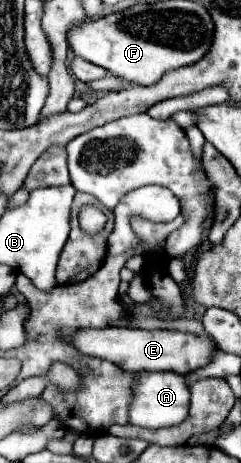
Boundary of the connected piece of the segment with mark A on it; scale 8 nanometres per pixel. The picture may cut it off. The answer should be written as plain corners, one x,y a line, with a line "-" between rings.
140,372
134,384
134,396
130,404
130,424
142,428
166,428
178,426
186,420
190,410
190,388
186,376
176,372

